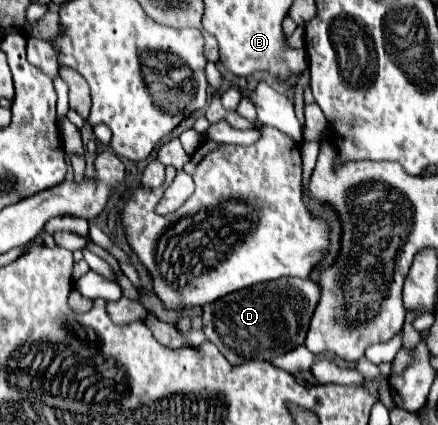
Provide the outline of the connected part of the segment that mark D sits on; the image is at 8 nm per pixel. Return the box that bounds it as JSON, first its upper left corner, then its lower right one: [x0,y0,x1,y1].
[202,278,322,366]

